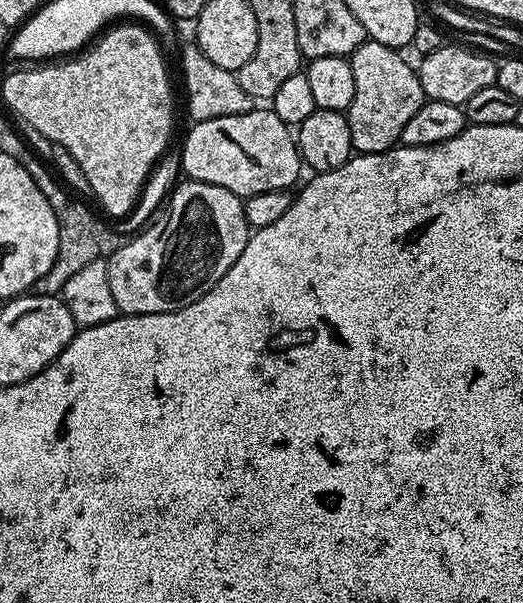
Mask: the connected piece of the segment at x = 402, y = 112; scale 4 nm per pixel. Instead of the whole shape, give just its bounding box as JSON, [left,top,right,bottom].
[345,39,426,153]

